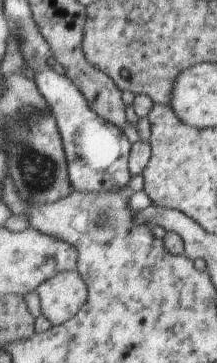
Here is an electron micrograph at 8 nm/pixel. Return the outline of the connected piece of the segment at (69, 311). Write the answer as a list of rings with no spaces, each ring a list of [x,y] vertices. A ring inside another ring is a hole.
[[[76,269],[56,273],[35,290],[40,299],[39,312],[51,326],[71,320],[87,299],[86,285]]]

